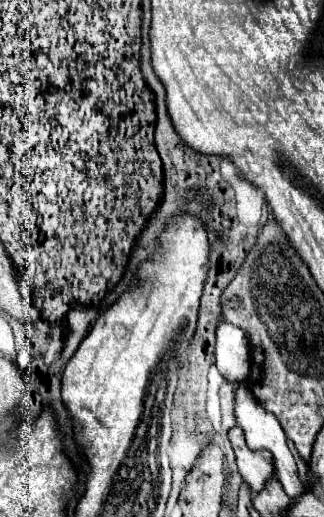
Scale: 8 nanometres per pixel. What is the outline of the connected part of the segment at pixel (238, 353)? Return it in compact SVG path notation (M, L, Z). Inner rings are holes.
M220 323L216 333L216 367L232 383L244 383L248 379L250 347L242 329Z

